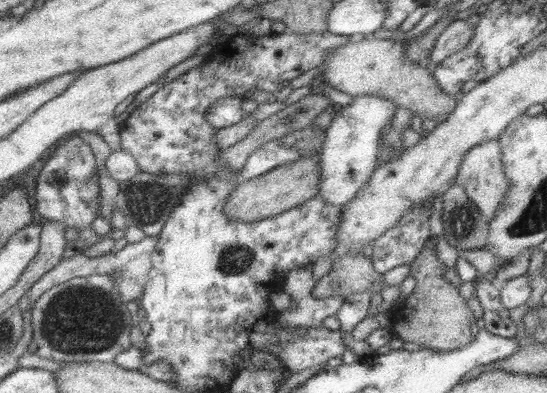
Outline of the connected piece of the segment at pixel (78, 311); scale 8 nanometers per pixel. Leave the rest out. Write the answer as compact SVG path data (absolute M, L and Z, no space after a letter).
M108 273L75 277L55 285L33 306L31 352L57 362L113 362L131 346L133 317Z

